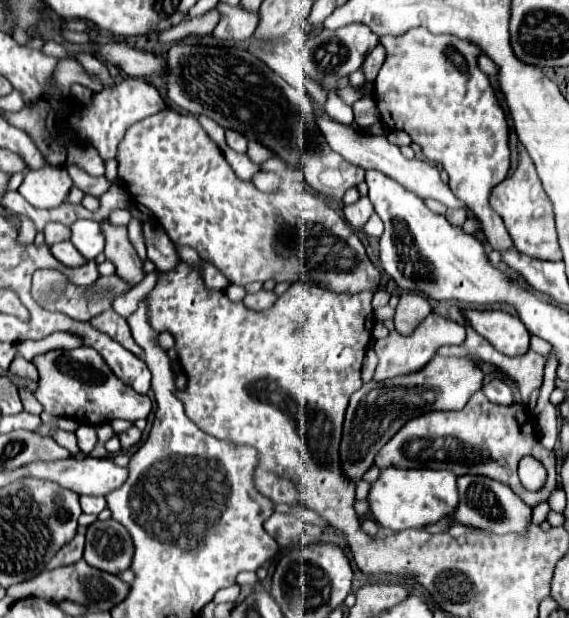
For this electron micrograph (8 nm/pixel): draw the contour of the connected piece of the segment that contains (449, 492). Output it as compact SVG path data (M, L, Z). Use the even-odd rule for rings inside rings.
M386 468L382 476L372 484L368 494L368 502L372 508L372 516L384 528L394 532L406 528L424 528L428 524L436 524L438 520L450 516L458 506L458 490L456 490L456 474L450 470L404 470L404 468Z

